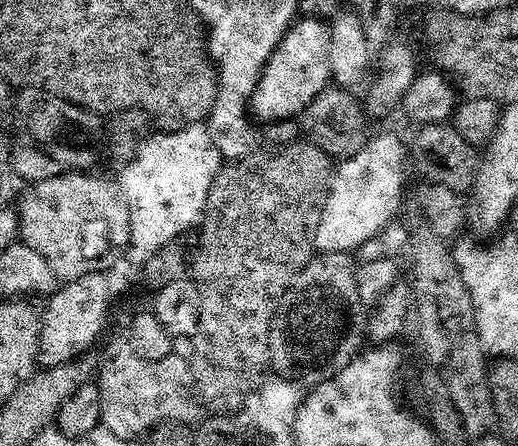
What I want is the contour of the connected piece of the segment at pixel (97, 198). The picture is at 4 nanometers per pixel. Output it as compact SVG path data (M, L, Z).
M89 171L65 172L52 178L35 180L27 183L23 192L21 189L16 200L17 235L21 243L38 251L62 282L75 280L89 272L102 272L105 264L130 242L130 204L123 196L121 187L115 181L113 184L102 176L90 175L94 174Z

